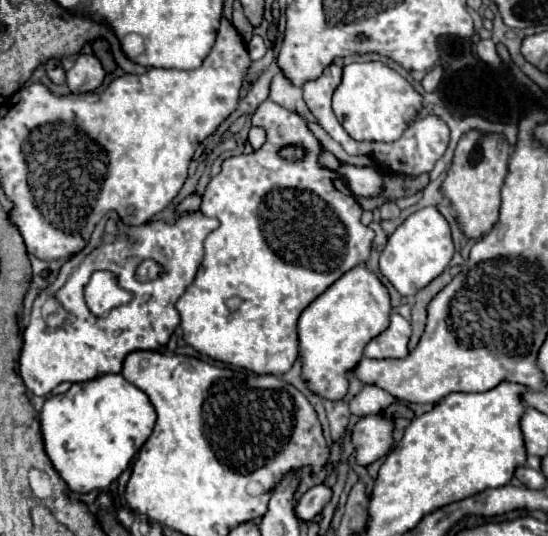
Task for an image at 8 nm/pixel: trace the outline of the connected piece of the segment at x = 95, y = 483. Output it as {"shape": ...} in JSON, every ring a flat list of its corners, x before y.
{"shape":[[104,374,104,376,88,380,88,382,72,384,72,388,68,392,58,394,58,396,48,396,48,400,44,402,42,412,40,412,40,432,42,432,42,438,44,438,44,450,46,450,48,458,52,460,54,468,58,470,58,474,62,476,62,480,66,482,66,486,70,488,70,492,74,492,74,494,86,494,86,492,92,492,92,490,106,490,128,468,128,464,134,458,134,454,148,440,148,436,152,434,154,422,156,422,156,412,154,412,154,406,148,402,148,396,142,390,138,390,136,386,132,386,128,380,124,380,122,374]]}

